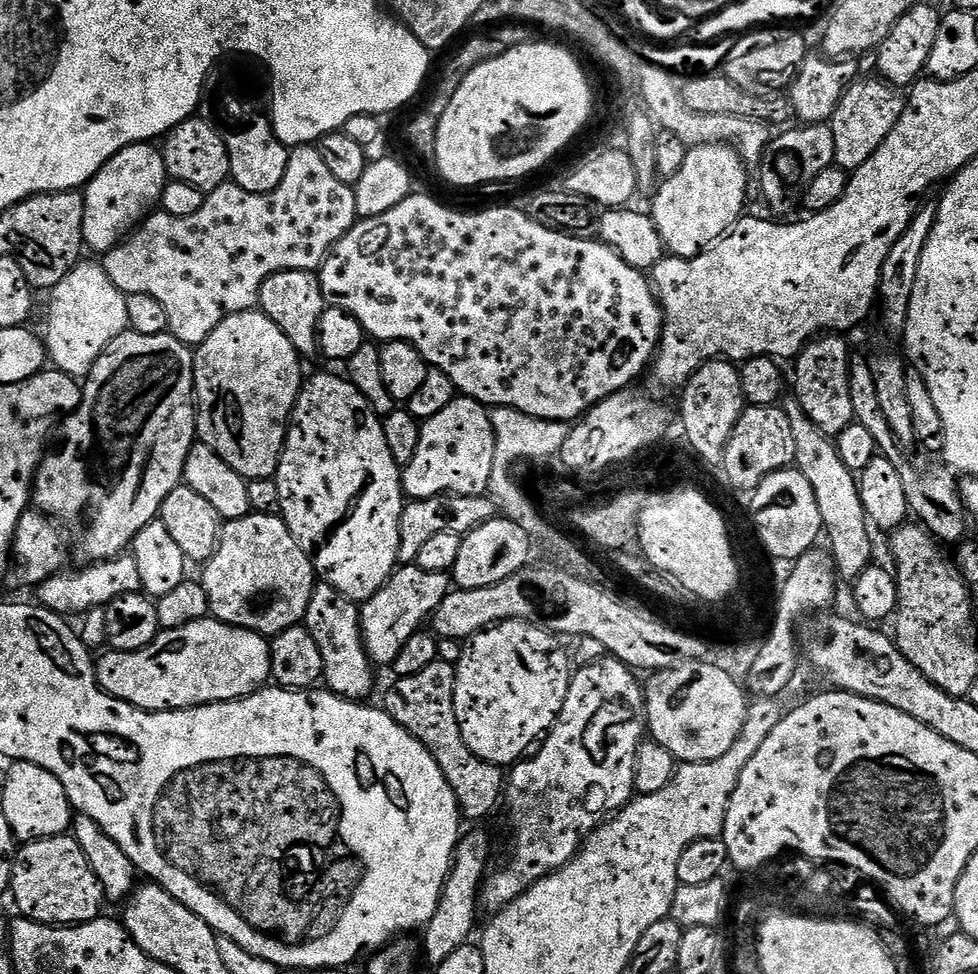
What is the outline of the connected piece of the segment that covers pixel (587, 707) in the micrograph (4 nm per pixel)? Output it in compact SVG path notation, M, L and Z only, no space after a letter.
M615 658L577 667L560 716L535 749L536 757L511 765L502 800L508 803L512 845L504 868L489 871L480 885L478 904L483 911L502 911L534 882L569 864L588 835L633 799L636 752L646 740L644 689L636 676Z

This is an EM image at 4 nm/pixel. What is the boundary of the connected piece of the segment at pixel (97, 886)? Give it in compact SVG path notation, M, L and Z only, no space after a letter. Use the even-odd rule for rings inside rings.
M71 834L35 840L17 851L10 896L16 899L17 913L23 919L53 926L88 924L101 915L100 907L106 904L104 888Z

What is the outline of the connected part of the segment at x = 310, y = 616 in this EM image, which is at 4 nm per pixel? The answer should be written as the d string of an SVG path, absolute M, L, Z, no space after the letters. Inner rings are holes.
M320 582L310 594L310 606L306 606L302 623L306 630L310 630L314 642L318 642L318 650L322 650L323 683L327 691L343 700L364 702L369 699L367 696L376 684L376 676L372 673L372 659L364 648L360 610L361 605L357 601L346 598L346 594L334 590L334 586Z

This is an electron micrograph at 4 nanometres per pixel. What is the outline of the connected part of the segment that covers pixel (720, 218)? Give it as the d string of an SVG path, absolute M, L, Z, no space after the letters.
M697 144L689 147L682 170L667 177L651 197L652 221L654 226L658 226L658 234L662 234L662 242L671 255L689 260L732 231L737 220L746 212L747 171L749 169L743 158L731 144Z

